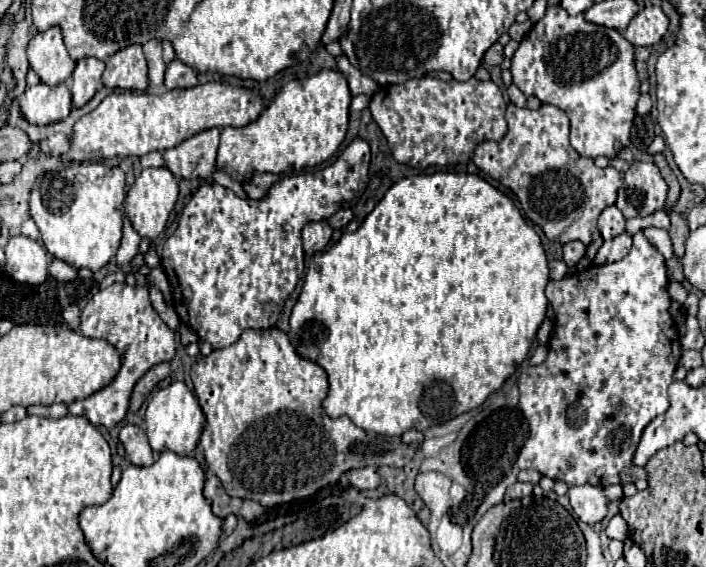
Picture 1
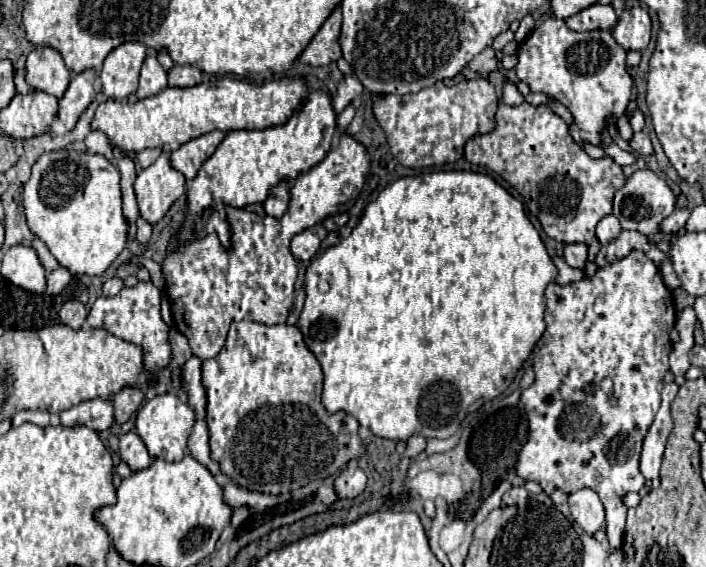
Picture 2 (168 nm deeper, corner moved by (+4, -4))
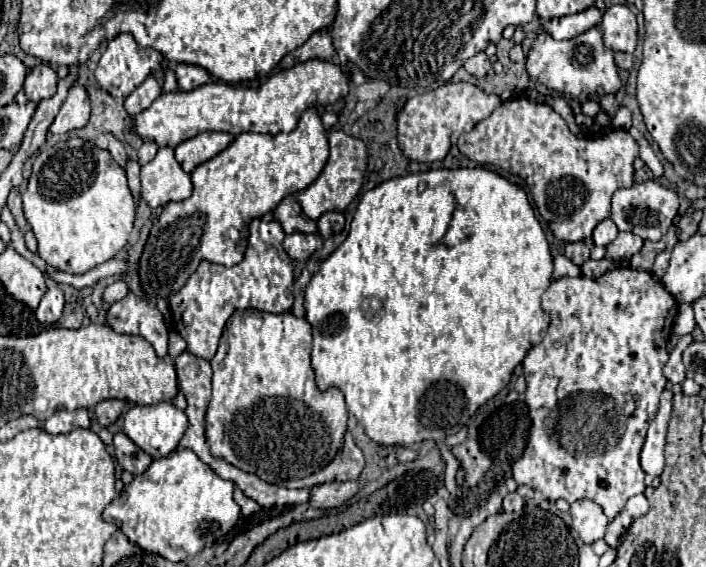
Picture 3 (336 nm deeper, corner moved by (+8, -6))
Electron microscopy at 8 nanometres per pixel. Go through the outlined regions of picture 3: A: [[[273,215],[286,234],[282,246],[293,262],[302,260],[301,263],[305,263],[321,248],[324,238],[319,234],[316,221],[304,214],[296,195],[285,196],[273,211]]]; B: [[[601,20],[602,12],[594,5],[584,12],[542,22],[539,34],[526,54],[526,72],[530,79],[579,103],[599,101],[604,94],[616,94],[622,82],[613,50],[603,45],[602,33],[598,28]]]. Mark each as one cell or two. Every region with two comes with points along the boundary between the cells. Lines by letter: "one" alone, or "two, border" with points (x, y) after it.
A: two, border (286, 234), (294, 231), (318, 234)
B: two, border (597, 26), (594, 25), (573, 37), (562, 40), (553, 38), (546, 31), (540, 31)

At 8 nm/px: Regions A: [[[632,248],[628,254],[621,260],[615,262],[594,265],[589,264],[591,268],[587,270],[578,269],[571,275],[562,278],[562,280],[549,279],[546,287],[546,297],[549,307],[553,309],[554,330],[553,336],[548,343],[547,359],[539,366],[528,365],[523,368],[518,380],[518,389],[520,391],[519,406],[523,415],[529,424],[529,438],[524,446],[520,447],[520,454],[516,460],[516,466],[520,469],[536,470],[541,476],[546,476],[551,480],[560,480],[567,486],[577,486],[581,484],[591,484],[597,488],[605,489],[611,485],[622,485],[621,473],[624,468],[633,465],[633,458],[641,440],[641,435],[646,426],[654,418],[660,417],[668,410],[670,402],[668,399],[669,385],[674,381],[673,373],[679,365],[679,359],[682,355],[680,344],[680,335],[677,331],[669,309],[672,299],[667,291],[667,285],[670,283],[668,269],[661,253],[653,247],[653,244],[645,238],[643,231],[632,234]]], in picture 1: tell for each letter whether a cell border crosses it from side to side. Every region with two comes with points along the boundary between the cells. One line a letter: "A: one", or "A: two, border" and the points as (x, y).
A: one

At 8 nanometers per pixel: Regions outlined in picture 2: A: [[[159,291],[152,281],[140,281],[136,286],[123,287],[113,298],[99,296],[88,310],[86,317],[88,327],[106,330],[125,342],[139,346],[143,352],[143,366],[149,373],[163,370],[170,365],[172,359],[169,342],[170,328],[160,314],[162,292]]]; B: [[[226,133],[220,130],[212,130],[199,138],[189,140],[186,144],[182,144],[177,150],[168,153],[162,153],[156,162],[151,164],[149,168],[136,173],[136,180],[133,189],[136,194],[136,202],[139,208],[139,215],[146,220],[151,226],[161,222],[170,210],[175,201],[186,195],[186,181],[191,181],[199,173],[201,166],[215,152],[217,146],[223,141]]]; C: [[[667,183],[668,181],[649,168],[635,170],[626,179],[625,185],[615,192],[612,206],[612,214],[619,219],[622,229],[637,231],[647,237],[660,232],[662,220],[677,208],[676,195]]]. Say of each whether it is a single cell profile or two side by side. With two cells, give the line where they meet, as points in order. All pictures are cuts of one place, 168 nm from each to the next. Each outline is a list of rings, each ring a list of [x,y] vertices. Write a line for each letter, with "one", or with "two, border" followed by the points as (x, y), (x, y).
A: one
B: two, border (169, 154), (168, 160), (170, 165), (186, 180)
C: one

